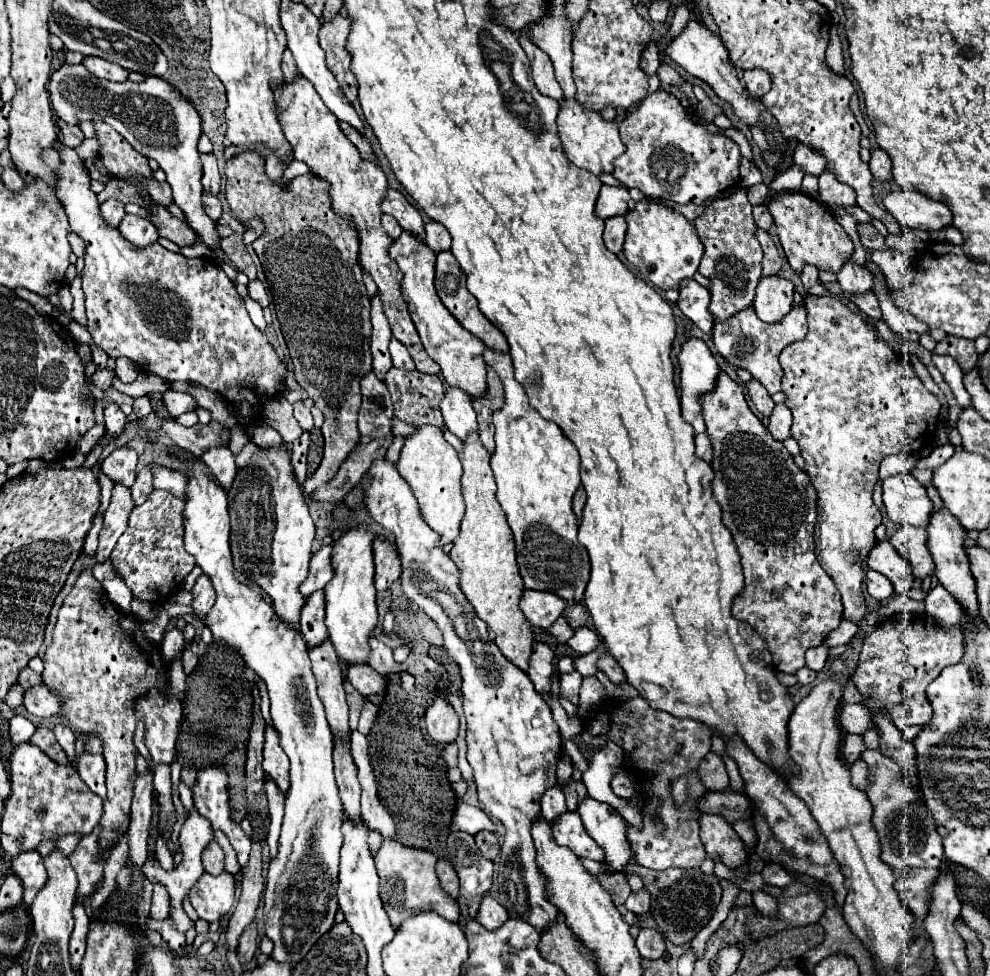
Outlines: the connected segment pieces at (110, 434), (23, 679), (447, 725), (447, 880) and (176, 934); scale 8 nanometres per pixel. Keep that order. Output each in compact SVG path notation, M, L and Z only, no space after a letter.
M114 403L114 405L108 405L104 409L104 435L96 441L96 443L102 443L106 439L118 439L122 433L124 433L124 425L128 423L126 415L120 411L120 407Z
M24 667L18 675L18 683L24 687L24 689L30 689L30 687L36 687L42 683L42 675L40 673L34 673L30 667Z
M438 697L438 701L434 701L426 709L424 722L428 735L436 743L454 743L456 741L456 737L458 737L458 715L456 715L452 705L442 701L442 697Z
M440 859L436 865L436 871L438 871L438 879L440 879L442 889L456 899L460 887L458 887L458 875L456 875L452 863L448 859Z
M170 916L160 921L149 917L146 922L146 928L159 932L169 948L178 956L186 955L184 947L186 942L185 934L173 927Z

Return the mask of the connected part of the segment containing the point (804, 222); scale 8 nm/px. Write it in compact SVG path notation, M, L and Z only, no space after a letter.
M780 191L770 195L770 201L766 207L774 219L786 259L796 273L800 273L802 265L806 263L812 263L818 269L828 269L838 273L840 267L848 261L850 253L854 253L854 245L850 237L846 235L842 225L834 219L834 213L830 211L830 207L824 205L822 201L796 191L790 191L790 193Z

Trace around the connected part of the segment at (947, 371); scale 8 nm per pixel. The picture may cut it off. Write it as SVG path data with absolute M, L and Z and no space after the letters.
M932 353L932 361L934 361L934 365L938 367L938 371L942 373L944 381L952 387L952 391L954 391L956 401L960 403L960 407L970 405L972 401L970 401L968 391L964 389L964 383L962 383L962 369L960 369L958 361L956 361L954 357L950 357L950 355L936 355L936 353Z

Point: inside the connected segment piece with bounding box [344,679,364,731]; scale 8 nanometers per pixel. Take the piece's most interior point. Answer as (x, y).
(355, 700)

